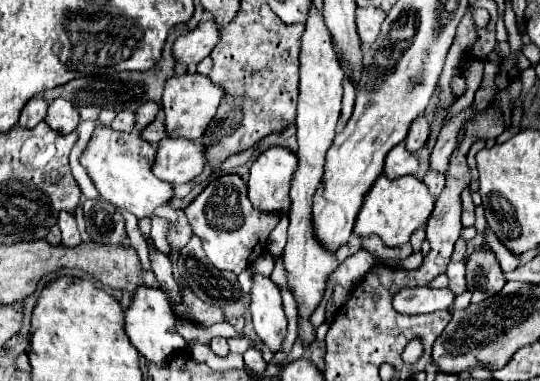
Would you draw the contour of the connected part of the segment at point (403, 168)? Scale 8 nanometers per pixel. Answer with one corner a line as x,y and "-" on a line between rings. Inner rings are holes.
396,144
384,160
384,176
388,180
400,178
400,176
408,176
408,174
416,174
418,170
418,160
414,154
410,154
404,144

